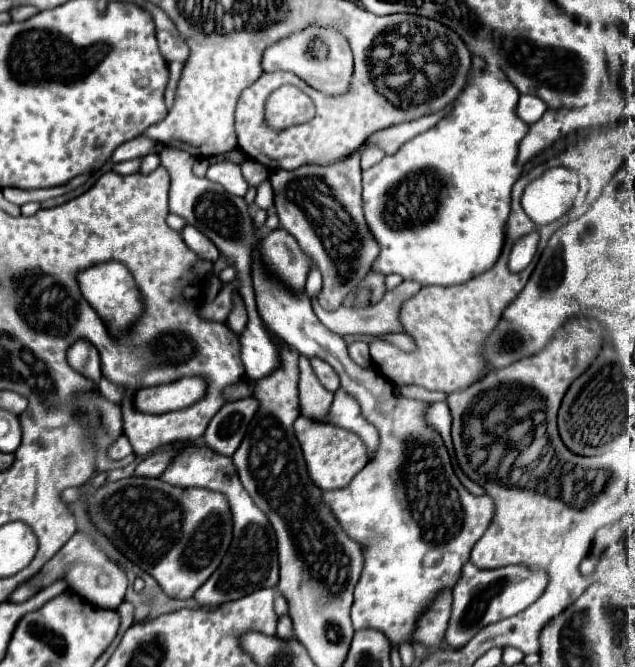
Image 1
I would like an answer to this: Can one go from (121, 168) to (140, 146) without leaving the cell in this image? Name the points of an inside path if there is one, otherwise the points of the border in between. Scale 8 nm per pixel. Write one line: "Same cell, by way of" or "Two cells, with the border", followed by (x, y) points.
Two cells, with the border (115, 164), (135, 160), (137, 158), (143, 158)

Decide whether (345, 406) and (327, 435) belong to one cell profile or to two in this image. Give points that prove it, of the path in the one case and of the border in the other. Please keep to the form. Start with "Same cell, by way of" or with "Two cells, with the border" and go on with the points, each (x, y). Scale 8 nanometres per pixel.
Two cells, with the border (325, 421), (358, 434), (367, 445), (367, 450), (371, 456)

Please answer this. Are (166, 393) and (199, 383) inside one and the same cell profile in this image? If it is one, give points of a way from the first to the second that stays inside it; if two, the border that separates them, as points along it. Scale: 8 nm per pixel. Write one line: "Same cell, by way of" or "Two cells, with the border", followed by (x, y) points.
Same cell, by way of (182, 387)

